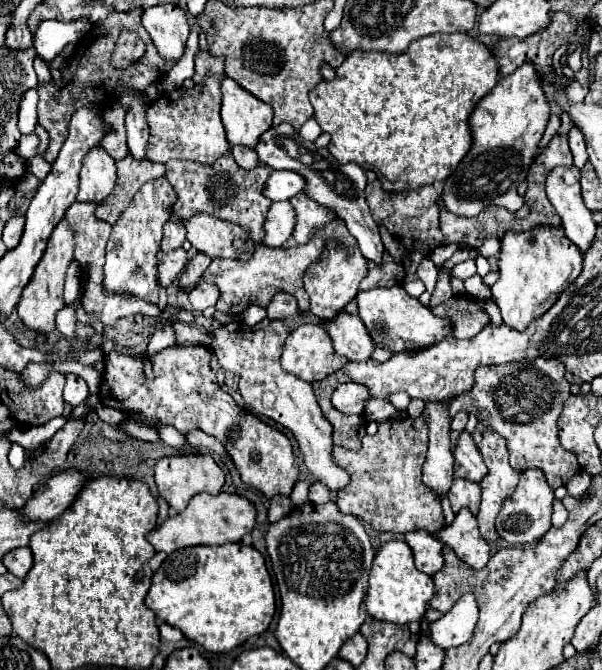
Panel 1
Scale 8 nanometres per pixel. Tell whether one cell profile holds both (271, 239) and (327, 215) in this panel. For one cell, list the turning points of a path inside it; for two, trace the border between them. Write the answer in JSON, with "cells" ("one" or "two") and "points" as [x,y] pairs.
{"cells":"two","points":[[289,201],[291,202],[293,208],[295,208],[295,212],[297,213],[297,225],[295,226],[292,236]]}

